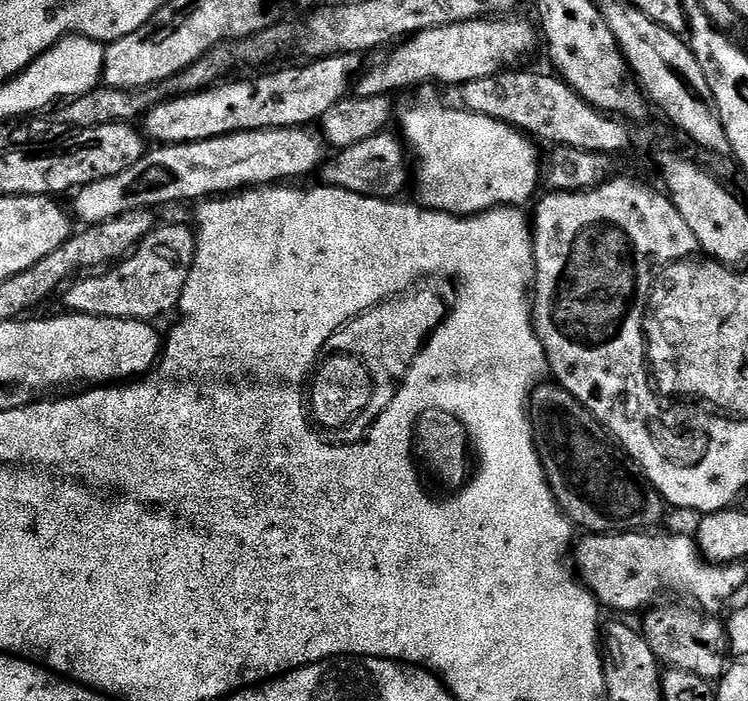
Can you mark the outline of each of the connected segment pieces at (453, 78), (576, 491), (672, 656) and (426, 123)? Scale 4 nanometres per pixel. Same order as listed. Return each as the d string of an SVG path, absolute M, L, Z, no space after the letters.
M509 14L499 18L480 17L470 19L462 23L450 23L442 27L431 27L409 37L386 60L372 67L368 72L363 71L355 81L354 92L360 97L378 97L391 95L396 90L402 90L408 86L420 86L426 83L444 84L443 86L461 86L467 82L494 76L498 72L505 71L515 62L519 56L532 52L538 44L538 28L535 23L523 20L520 14Z
M548 382L537 383L536 387L532 390L530 397L530 419L532 421L532 432L536 436L536 449L540 455L540 461L544 464L544 473L548 479L550 490L556 499L556 505L560 507L561 512L572 521L577 529L586 528L582 530L587 530L589 533L622 533L655 529L657 527L655 524L663 518L664 511L666 511L666 505L662 497L658 494L658 490L645 478L644 473L640 471L640 467L629 458L628 453L612 439L612 435L593 418L590 410L586 410L586 406L582 406L582 402L574 399L559 384L555 382L549 382L549 384L544 383Z
M684 602L652 606L643 613L642 635L665 669L685 671L709 682L719 681L730 664L728 629L723 619Z
M432 86L421 87L416 101L400 116L403 139L411 155L420 159L414 164L415 179L420 179L416 188L419 203L451 216L476 216L491 208L524 206L542 184L537 145L508 124L445 103L435 90Z

